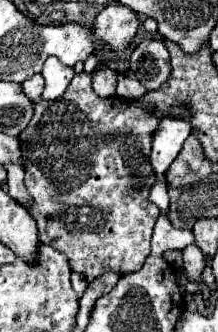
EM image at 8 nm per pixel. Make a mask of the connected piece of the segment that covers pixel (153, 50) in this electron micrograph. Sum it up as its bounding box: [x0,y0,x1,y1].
[128,38,172,90]

